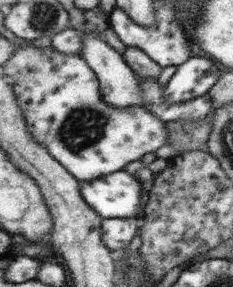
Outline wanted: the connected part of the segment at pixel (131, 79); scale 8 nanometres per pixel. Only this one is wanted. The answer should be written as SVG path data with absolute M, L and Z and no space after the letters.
M80 32L83 40L82 52L80 55L87 62L87 65L94 70L100 84L100 92L102 100L108 106L114 108L126 108L126 106L142 107L142 89L140 89L140 81L137 74L128 66L124 57L118 53L113 47L109 46L103 36L96 34Z

